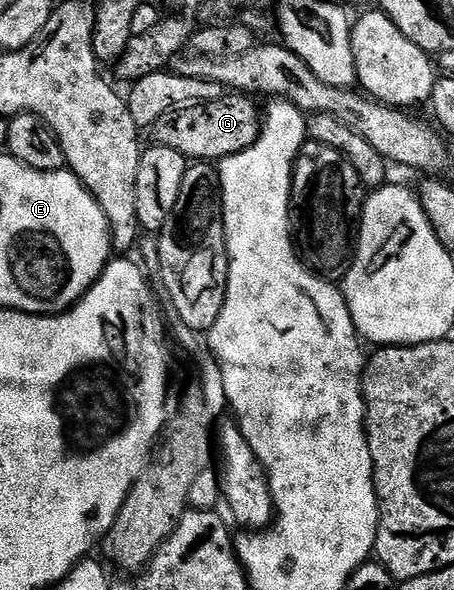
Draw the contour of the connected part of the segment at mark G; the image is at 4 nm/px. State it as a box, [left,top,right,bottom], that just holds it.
[152,93,263,161]

